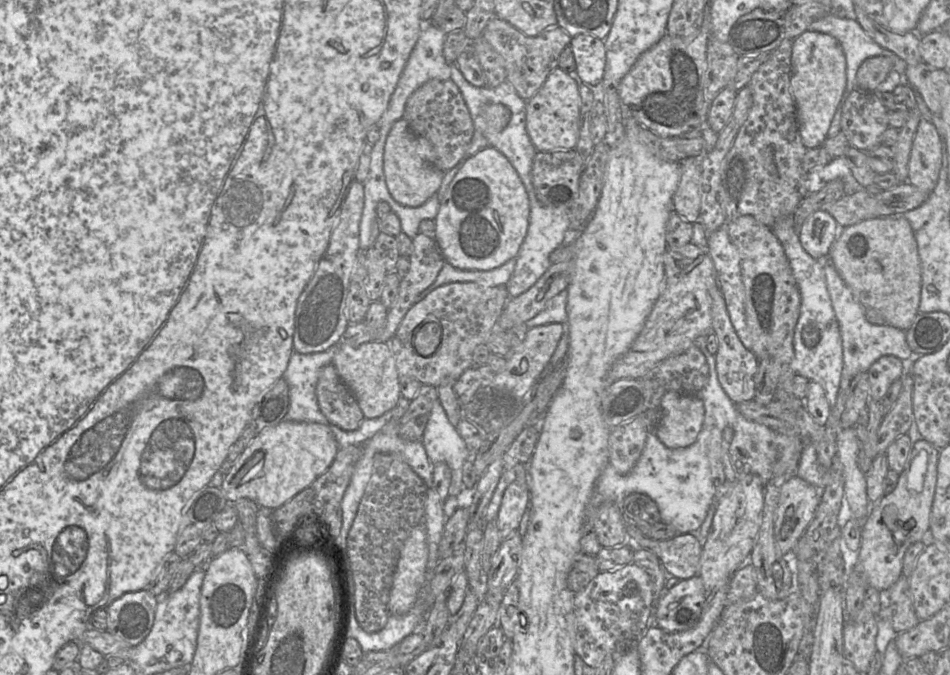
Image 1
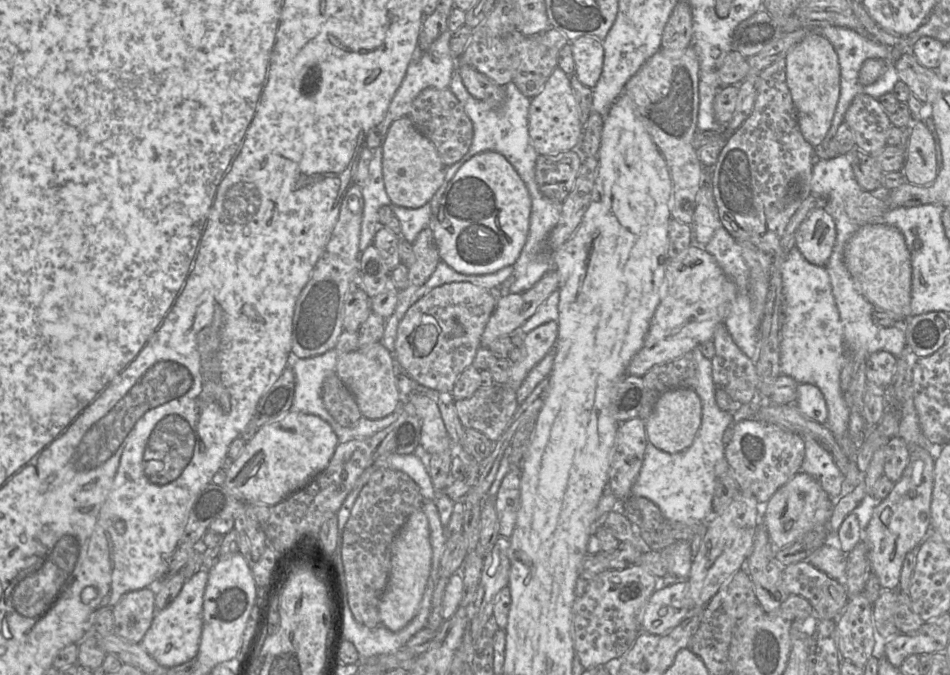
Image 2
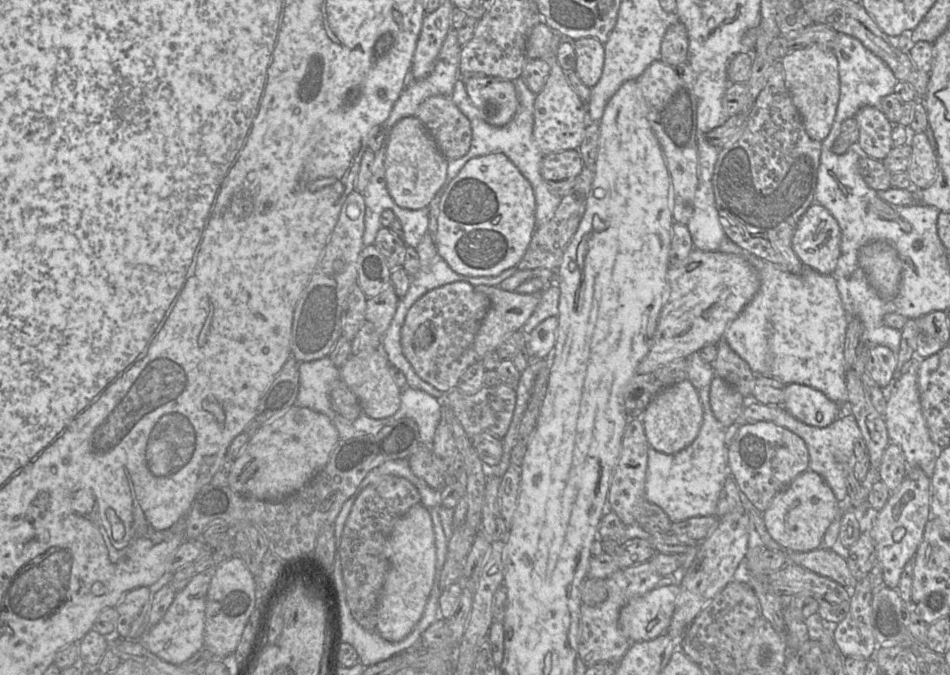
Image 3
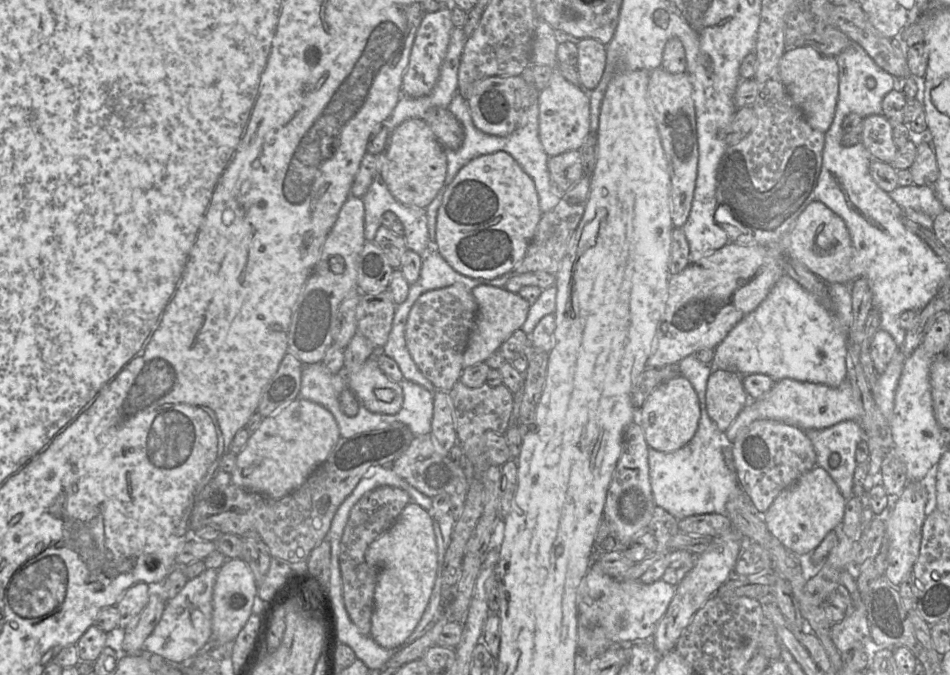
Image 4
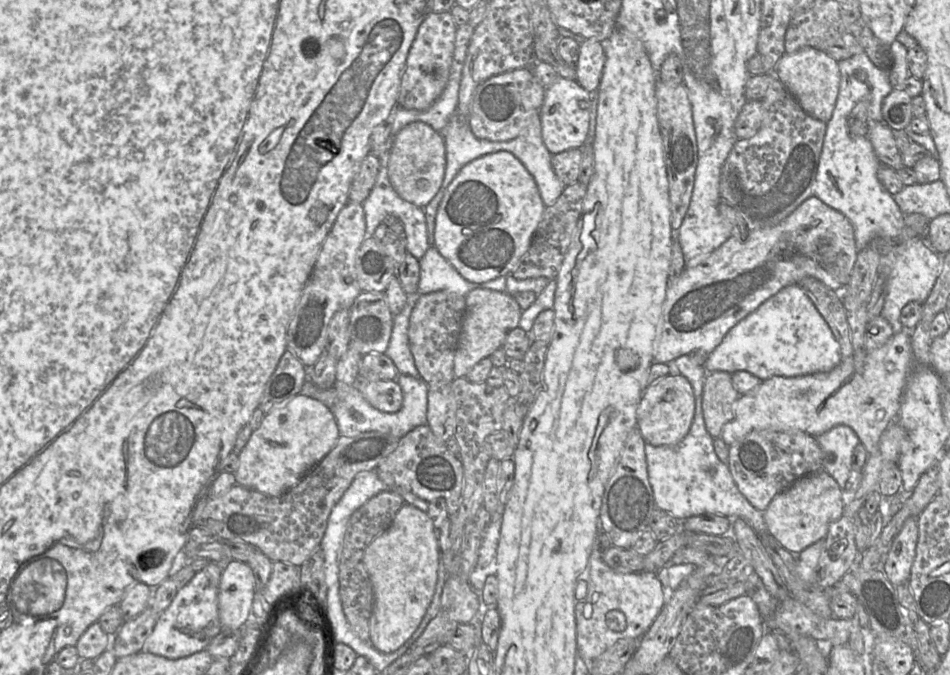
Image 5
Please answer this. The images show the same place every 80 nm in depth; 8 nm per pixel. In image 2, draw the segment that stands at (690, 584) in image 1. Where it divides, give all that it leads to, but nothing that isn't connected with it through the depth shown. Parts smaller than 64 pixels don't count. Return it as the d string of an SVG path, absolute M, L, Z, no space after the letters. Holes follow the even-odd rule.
M687 580L657 588L645 606L641 630L654 635L665 634L678 626L692 607Z

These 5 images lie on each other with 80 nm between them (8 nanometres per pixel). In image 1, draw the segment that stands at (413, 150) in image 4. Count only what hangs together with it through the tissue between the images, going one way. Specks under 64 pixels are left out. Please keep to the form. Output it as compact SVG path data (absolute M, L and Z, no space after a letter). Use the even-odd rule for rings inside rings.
M403 118L393 124L387 136L383 170L390 195L396 202L407 207L419 207L436 195L446 172L436 165L430 142L416 135Z

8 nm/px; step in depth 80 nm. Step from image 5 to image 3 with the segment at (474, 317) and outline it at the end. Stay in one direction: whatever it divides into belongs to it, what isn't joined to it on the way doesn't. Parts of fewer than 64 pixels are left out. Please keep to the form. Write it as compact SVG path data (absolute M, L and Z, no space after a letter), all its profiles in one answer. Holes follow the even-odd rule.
M474 286L476 291L484 293L491 301L490 308L483 319L474 341L477 361L492 351L496 351L501 342L511 333L521 331L540 301L540 293L521 294L516 291L505 291L499 286Z

